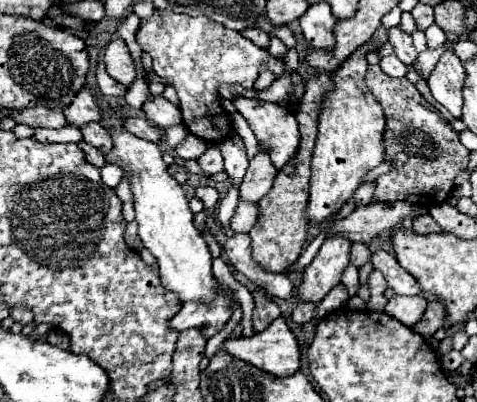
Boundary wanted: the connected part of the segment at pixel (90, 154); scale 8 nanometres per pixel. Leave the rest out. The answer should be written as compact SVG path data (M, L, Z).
M79 141L79 143L77 143L77 147L79 147L79 149L85 153L85 159L87 159L89 163L93 163L95 167L101 167L101 165L105 163L105 157L103 157L103 155L101 155L101 153L99 153L95 147L85 145L83 141Z

